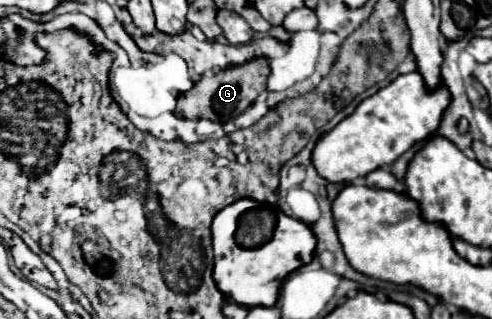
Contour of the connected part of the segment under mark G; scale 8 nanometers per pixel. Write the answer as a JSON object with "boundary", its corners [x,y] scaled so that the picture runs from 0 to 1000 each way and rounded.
{"boundary":[[[518,179],[494,204],[453,216],[445,229],[417,229],[409,254],[392,266],[388,285],[372,292],[360,310],[360,361],[380,373],[425,373],[425,379],[461,379],[494,354],[530,292],[543,279],[543,241],[551,216],[539,179]]]}

